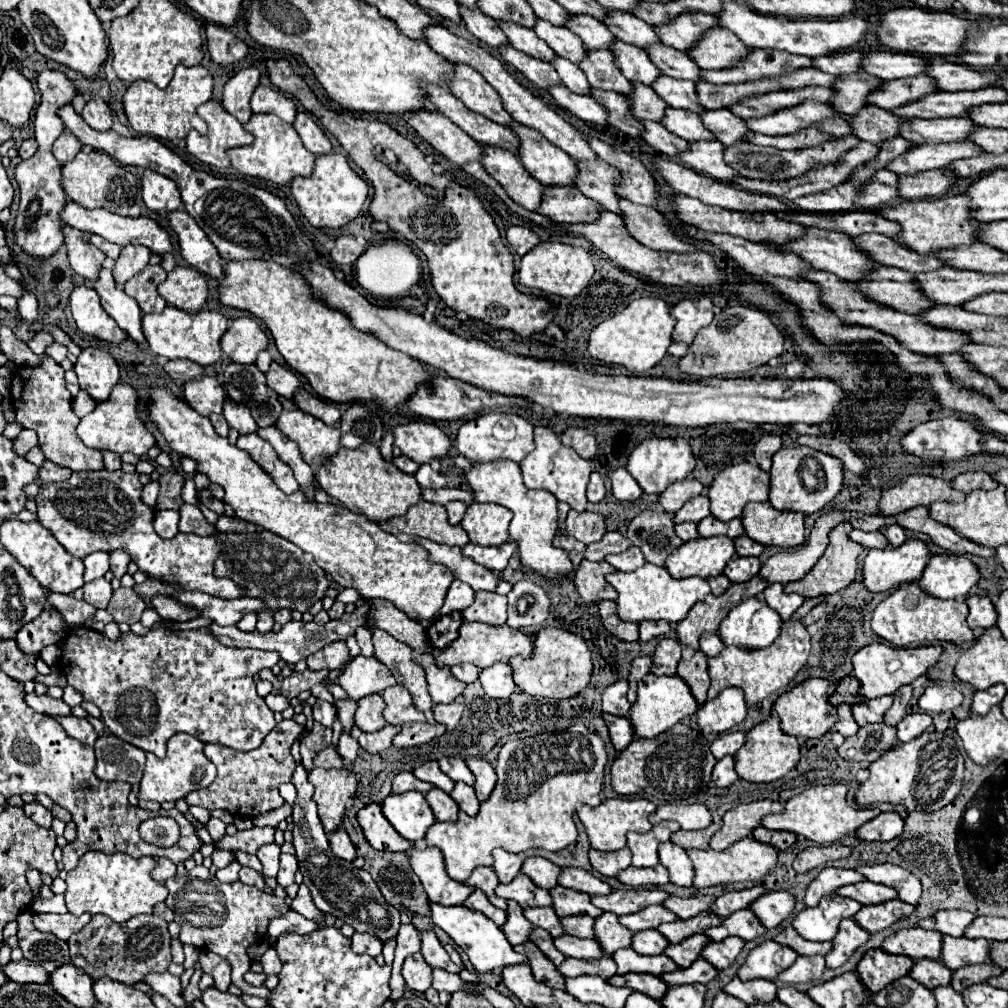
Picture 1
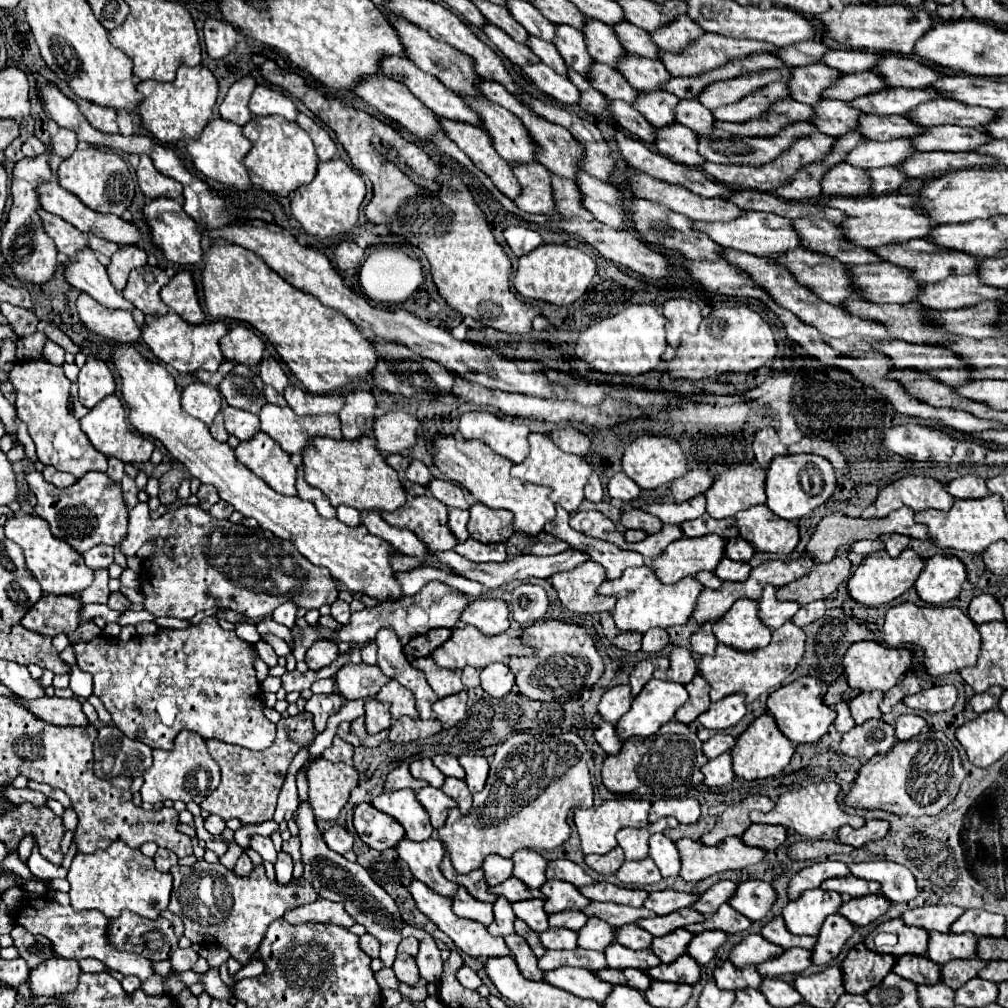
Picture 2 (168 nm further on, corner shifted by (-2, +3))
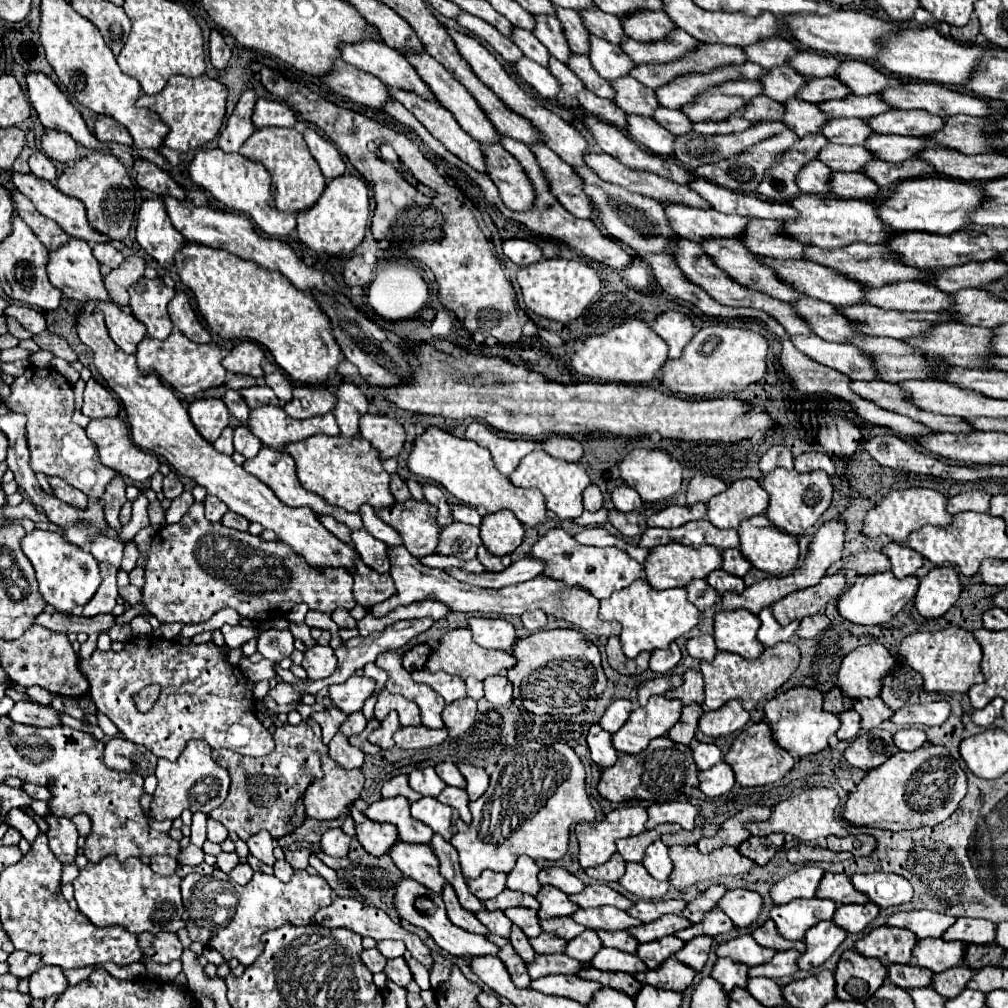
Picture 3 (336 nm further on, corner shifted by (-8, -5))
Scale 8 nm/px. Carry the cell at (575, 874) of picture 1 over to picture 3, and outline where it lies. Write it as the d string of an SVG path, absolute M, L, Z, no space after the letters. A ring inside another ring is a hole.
M550 867L550 869L542 869L538 873L538 881L542 885L554 885L556 889L560 889L562 893L566 895L572 895L572 893L580 893L584 889L584 883L574 877L572 873L568 873L566 869L562 867Z

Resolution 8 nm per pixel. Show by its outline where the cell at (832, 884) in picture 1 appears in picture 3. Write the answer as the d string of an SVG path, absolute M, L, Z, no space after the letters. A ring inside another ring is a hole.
M802 867L794 873L788 873L784 879L780 879L778 883L772 885L770 889L770 897L774 903L782 905L782 903L788 903L796 897L814 897L816 895L816 889L820 885L820 879L822 879L824 871L820 867Z

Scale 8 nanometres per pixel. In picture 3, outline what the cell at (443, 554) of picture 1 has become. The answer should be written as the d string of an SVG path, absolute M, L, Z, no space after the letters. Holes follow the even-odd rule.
M360 505L360 511L358 511L358 513L360 513L362 521L364 521L366 531L368 531L372 537L384 541L386 545L400 545L400 543L402 543L402 541L400 541L400 535L396 533L396 529L392 529L392 527L386 525L384 521L380 521L370 505Z

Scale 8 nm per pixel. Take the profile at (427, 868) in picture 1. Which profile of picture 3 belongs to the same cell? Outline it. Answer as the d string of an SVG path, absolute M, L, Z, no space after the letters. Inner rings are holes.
M400 843L400 845L392 845L388 855L392 857L394 865L404 873L404 877L422 883L434 893L440 893L444 885L444 877L438 873L436 857L428 845Z

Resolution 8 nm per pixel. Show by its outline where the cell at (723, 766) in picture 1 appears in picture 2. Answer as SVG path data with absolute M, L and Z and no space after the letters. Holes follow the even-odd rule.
M722 753L716 759L710 759L708 765L702 767L704 773L704 783L708 787L720 787L720 785L728 785L734 779L734 769L732 769L732 755L730 753Z

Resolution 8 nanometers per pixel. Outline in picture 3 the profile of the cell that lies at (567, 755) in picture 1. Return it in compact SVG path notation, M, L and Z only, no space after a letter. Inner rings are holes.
M526 741L516 749L510 749L510 755L504 755L504 761L496 763L496 777L490 777L490 785L484 797L470 803L472 823L466 825L466 831L456 833L450 843L460 855L460 865L464 877L478 877L484 869L510 873L520 855L528 855L532 859L550 859L558 861L564 857L568 849L568 831L574 823L594 821L596 813L590 805L584 787L584 765L574 753L572 747L564 743L540 745L536 741Z

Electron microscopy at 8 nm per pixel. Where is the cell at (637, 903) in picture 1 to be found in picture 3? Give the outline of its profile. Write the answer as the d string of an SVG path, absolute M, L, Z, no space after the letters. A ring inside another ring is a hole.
M590 885L590 887L584 887L582 893L576 893L570 897L572 903L576 903L578 907L602 907L602 905L612 905L612 907L618 907L618 909L630 909L634 903L624 897L622 893L614 891L612 887L608 885Z

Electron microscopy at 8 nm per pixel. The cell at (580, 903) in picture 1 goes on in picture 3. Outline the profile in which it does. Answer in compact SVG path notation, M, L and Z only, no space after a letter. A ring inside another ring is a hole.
M542 885L542 889L536 895L536 899L540 901L540 909L538 909L540 919L572 915L578 909L578 905L572 905L568 895L556 891L552 885Z

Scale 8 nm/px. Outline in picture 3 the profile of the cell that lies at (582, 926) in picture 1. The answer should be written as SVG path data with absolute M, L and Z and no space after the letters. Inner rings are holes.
M572 917L544 919L544 921L540 921L540 927L542 927L542 931L552 933L552 935L558 935L558 937L562 937L566 941L578 937L584 931L584 925L578 925L576 921L572 921Z

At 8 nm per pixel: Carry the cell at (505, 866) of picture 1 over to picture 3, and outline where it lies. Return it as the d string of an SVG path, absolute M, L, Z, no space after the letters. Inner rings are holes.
M482 871L478 879L466 879L466 885L480 901L486 901L486 899L494 899L498 893L504 891L504 881L506 881L504 873Z

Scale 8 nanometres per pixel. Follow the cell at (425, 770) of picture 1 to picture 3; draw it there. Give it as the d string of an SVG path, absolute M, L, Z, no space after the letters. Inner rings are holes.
M432 767L428 769L416 769L408 775L408 783L414 791L418 791L420 795L432 795L438 797L438 793L446 787L444 781L436 775L436 771Z

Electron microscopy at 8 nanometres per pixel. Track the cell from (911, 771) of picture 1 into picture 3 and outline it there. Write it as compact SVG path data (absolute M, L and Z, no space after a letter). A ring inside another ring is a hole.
M902 729L894 735L894 745L900 749L894 753L892 759L888 759L884 765L870 769L866 777L856 785L856 791L848 795L848 801L842 811L842 819L846 819L852 825L862 827L876 827L876 829L888 829L888 831L904 831L904 829L920 829L920 827L934 827L942 821L946 821L956 809L962 797L966 795L966 775L956 759L952 759L950 751L938 745L924 745L926 733L922 729Z

